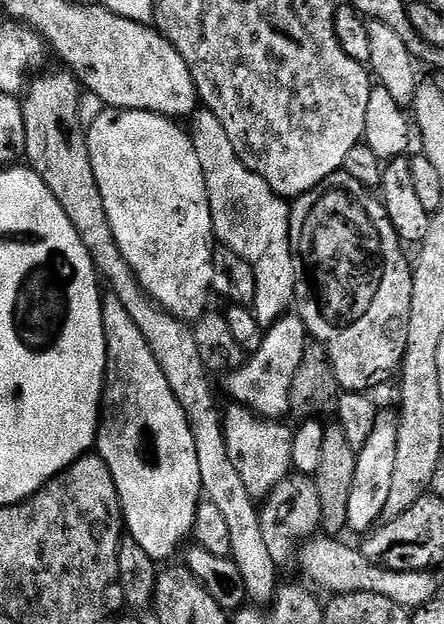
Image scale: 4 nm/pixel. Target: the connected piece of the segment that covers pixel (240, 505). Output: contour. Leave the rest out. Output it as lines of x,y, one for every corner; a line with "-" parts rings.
57,67
51,72
39,71
29,81
21,97
26,139
25,163
40,177
44,186
52,190
56,202
60,202
60,210
64,210
72,226
76,226
76,234
80,234
80,242
84,242
88,254
93,258
94,269
99,277
105,285
107,282
111,287
112,294
120,298
124,310
132,314
132,322
140,326
140,334
144,334
148,346
152,346
152,354
156,354
156,362
160,362
160,370
164,370
164,378
168,378
168,386
172,386
176,402
180,402
180,406
186,412
192,438
196,442
196,458
200,458
202,490
208,503
219,508
222,517
226,519
232,537
229,557
240,569
247,597
255,605
269,605
280,587
280,568
272,560
271,552
264,542
259,505
244,487
244,482
240,479
240,470
236,470
236,466
232,466
232,458
228,458
228,446
222,429
223,413
220,408
218,412
218,400
214,397
213,386
210,385
212,376
206,371
204,362
200,359
194,329
187,321
166,311
146,291
138,281
128,258
120,254
120,246
116,246
116,234
112,234
108,213
104,211
104,198
100,194
100,186
96,186
96,174
92,174
92,158
88,154
86,128
80,118
78,105
78,77
65,67

